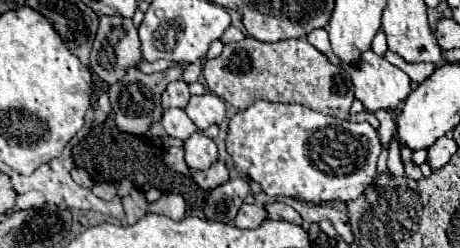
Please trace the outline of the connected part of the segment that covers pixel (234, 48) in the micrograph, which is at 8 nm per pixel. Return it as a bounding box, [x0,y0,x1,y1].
[203,37,355,119]

